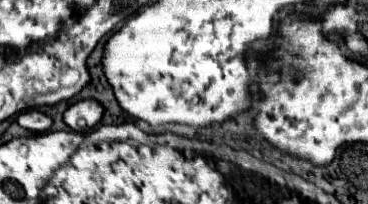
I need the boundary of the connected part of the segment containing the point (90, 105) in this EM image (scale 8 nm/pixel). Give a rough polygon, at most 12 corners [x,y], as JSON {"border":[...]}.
{"border":[[79,100],[65,110],[65,124],[75,128],[81,118],[89,128],[103,118],[103,104]]}

